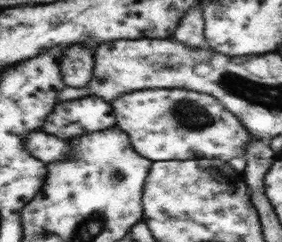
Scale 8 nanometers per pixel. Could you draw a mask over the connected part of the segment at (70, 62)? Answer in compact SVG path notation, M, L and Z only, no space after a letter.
M73 43L63 50L60 72L66 85L74 88L82 88L90 82L94 68L92 52L84 45Z

